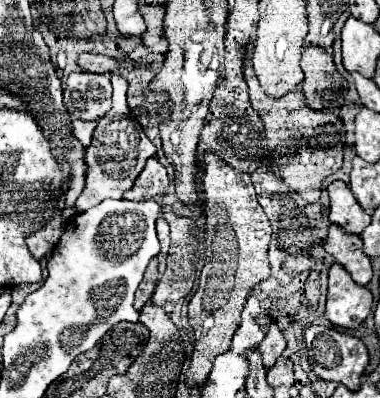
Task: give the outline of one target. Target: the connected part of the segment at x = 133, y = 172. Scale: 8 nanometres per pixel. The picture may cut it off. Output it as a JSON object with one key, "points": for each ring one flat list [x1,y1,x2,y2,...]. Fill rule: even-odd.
{"points":[[112,74,112,110,106,112,92,134,92,144,86,148,86,186,76,200,78,212,88,210,88,206,94,206,102,202,104,198,122,198,122,192,128,190,134,184,134,178,142,172,144,162,156,154,156,146,148,140,138,120,132,116,126,100,128,92,128,80,120,74]]}

